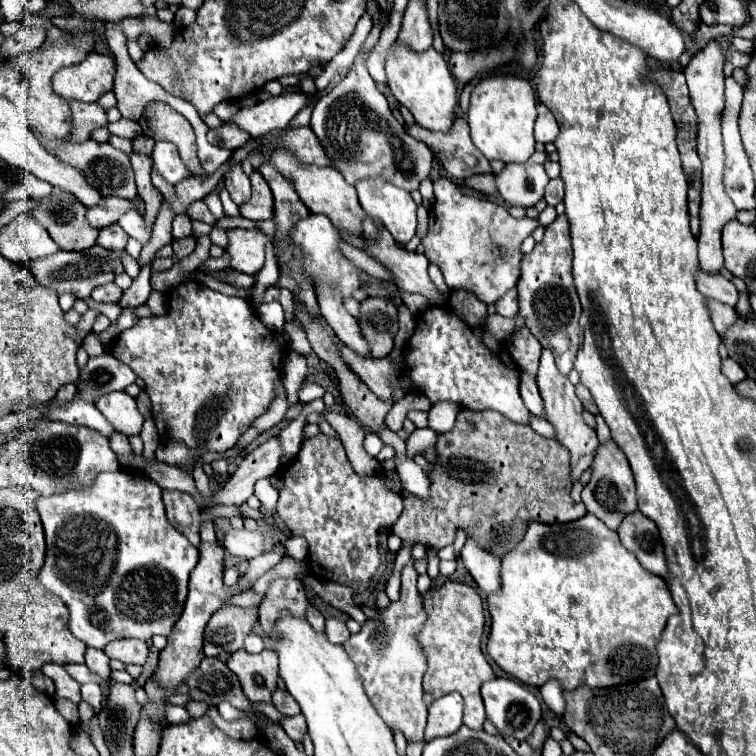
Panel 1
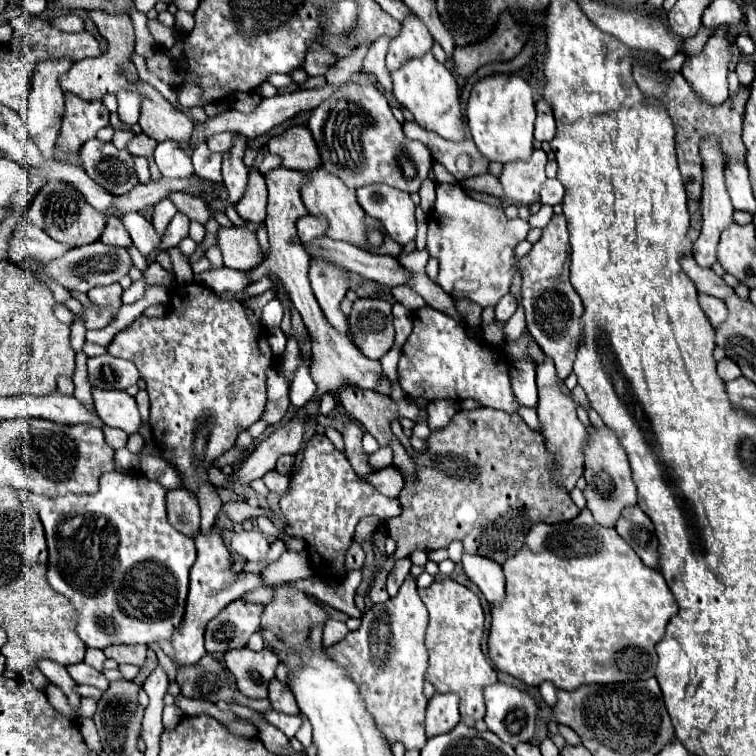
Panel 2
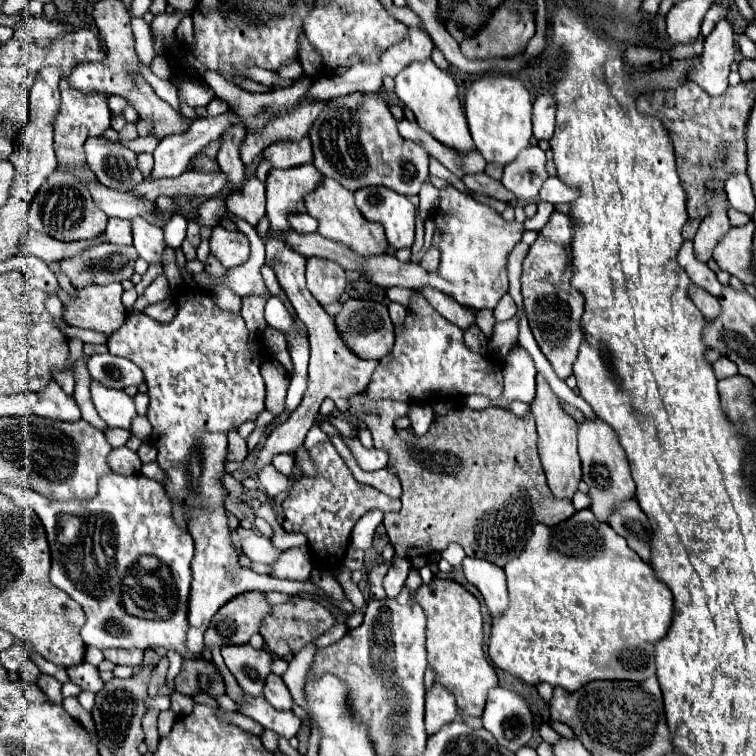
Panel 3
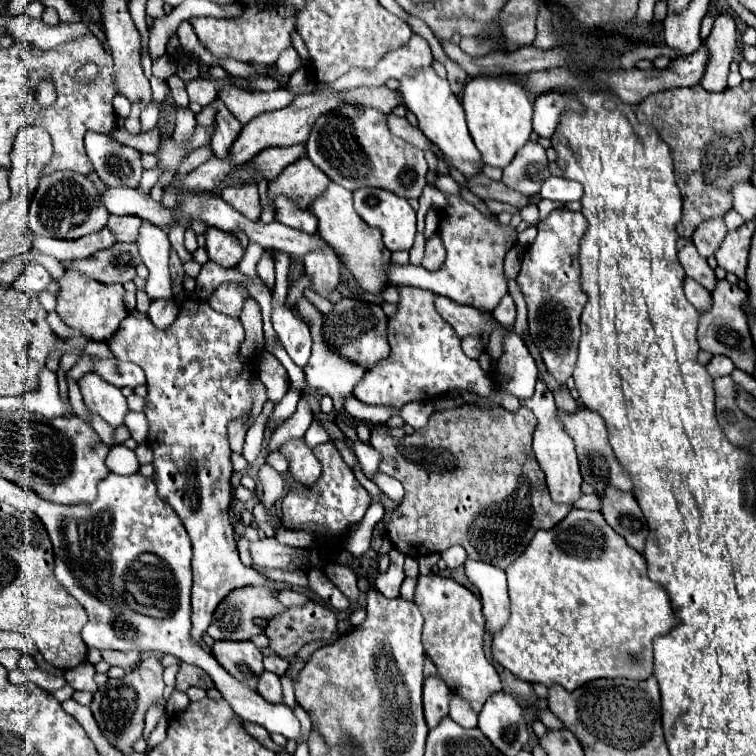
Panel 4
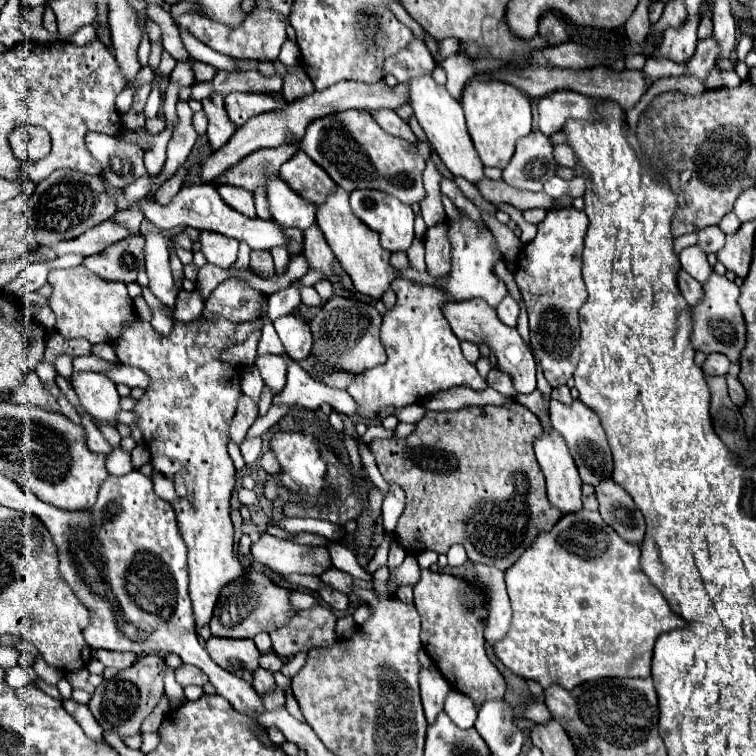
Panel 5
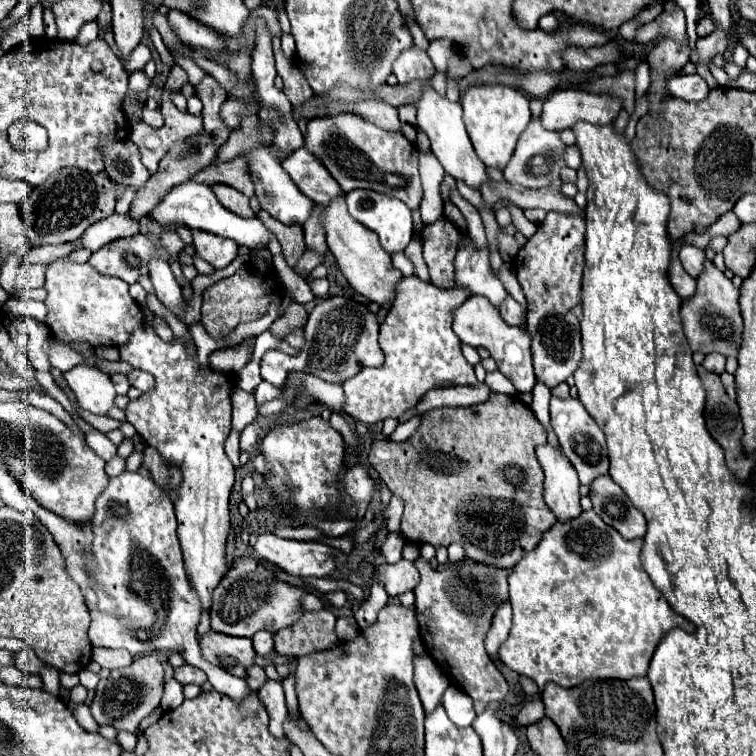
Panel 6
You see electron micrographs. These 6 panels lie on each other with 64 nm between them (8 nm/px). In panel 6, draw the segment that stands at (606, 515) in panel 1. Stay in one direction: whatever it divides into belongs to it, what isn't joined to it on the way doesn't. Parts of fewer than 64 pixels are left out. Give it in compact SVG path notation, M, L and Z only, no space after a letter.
M552 398L550 400L550 418L552 418L552 428L558 436L558 442L564 450L564 454L570 458L570 462L574 464L574 468L580 476L580 484L592 484L594 478L608 474L610 460L608 460L604 432L600 430L596 420L592 420L592 416L588 416L588 412L580 404L580 400L576 400L576 398L566 398L566 400Z

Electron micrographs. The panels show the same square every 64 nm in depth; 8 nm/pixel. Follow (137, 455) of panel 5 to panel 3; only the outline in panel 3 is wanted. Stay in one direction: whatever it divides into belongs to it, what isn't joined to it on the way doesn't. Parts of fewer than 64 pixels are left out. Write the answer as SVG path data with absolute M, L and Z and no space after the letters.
M143 442L140 448L138 449L137 454L142 463L148 463L156 461L157 449L152 443Z

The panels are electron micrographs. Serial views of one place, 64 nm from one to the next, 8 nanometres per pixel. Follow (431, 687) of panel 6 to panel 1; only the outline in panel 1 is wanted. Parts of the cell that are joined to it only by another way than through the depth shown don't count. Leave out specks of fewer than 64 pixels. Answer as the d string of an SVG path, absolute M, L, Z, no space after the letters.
M458 692L434 700L432 706L428 708L426 742L456 734L462 726L462 710L464 710L464 698Z

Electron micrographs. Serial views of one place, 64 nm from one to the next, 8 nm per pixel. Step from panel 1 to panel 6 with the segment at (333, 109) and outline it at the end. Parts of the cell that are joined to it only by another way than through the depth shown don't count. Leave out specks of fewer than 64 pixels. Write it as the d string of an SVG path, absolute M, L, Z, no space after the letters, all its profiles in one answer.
M342 112L336 116L322 116L308 122L304 148L312 152L330 176L348 194L354 188L368 188L394 196L408 204L408 208L418 208L422 202L422 184L418 174L418 148L400 132L384 132L372 122L364 120L354 112Z

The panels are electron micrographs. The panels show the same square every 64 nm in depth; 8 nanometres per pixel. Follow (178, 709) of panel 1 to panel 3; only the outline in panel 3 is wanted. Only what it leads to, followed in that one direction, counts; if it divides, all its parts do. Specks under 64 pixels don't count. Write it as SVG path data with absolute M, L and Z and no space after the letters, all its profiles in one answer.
M172 710L160 712L160 718L158 718L158 732L160 732L160 736L166 736L166 734L172 730L176 718L178 718L178 716L176 716Z

